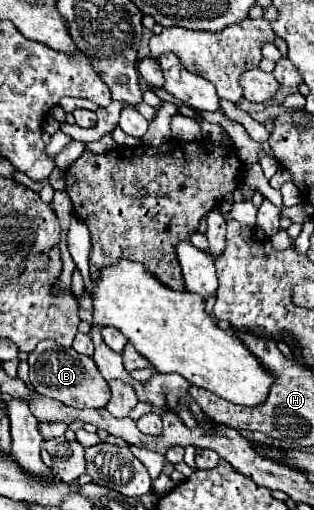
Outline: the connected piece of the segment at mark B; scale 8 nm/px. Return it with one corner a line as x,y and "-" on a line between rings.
40,341
36,349
30,353
28,365
30,365
30,383
34,385
34,389
68,407
98,409
98,407
106,407
106,403
110,401
108,381
98,371
94,359
86,355
78,355
78,351
74,351
72,347
66,349
54,341

